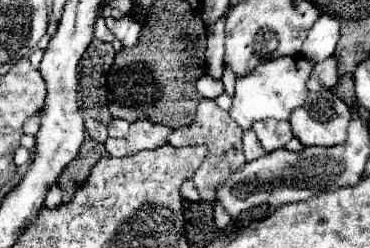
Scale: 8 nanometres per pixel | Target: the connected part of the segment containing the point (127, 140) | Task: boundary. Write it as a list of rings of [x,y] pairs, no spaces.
[[[137,120],[137,122],[131,122],[125,138],[117,138],[117,140],[109,138],[105,142],[105,148],[111,156],[117,156],[117,158],[133,156],[139,150],[151,150],[151,148],[159,148],[161,144],[165,144],[171,130],[173,128],[163,126],[163,124],[153,124],[149,120]]]

